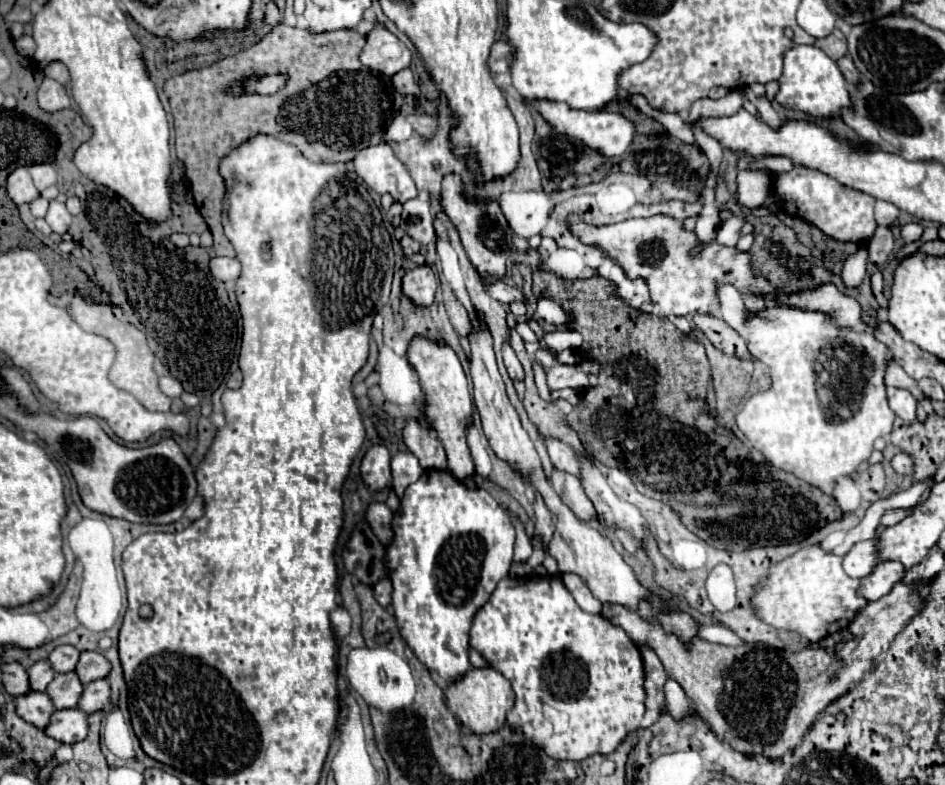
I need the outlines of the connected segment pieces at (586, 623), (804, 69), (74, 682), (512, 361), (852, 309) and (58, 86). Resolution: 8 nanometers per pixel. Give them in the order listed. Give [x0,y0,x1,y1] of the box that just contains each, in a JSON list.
[[470,577,646,761],[776,45,852,119],[46,671,84,709],[502,343,524,381],[784,285,868,331],[38,79,70,111]]

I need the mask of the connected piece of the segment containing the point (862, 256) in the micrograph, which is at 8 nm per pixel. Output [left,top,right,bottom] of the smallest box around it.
[840,249,868,289]

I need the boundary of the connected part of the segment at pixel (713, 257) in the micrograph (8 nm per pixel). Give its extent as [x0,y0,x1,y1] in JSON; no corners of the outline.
[570,215,772,317]

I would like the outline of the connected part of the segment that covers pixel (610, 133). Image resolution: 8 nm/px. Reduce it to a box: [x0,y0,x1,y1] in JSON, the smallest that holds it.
[532,101,636,157]

